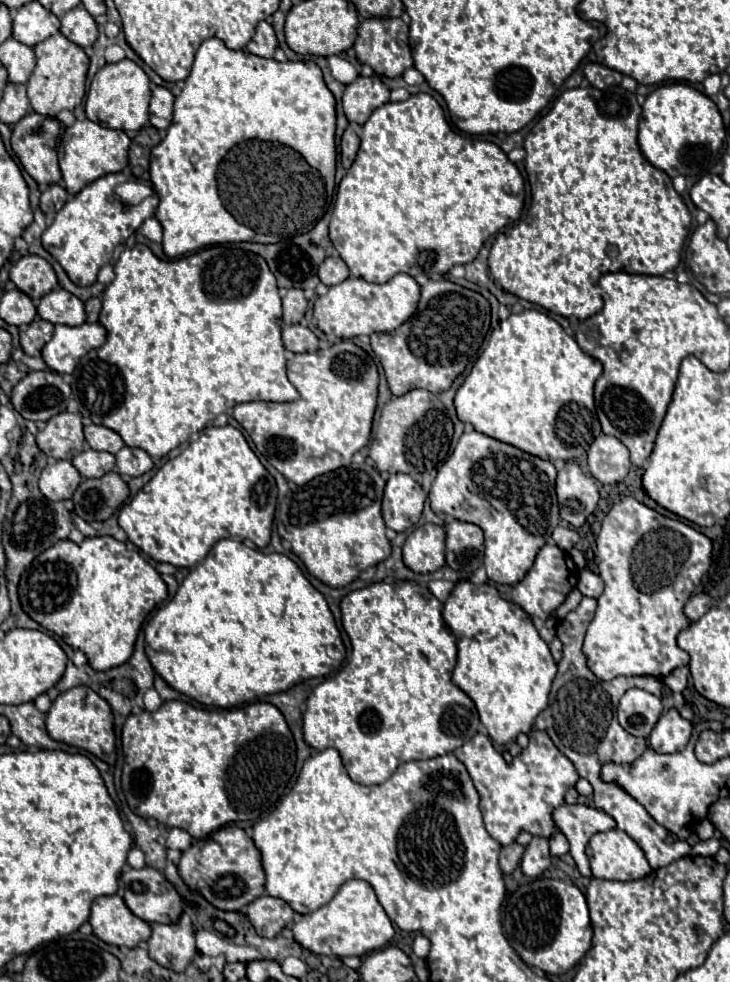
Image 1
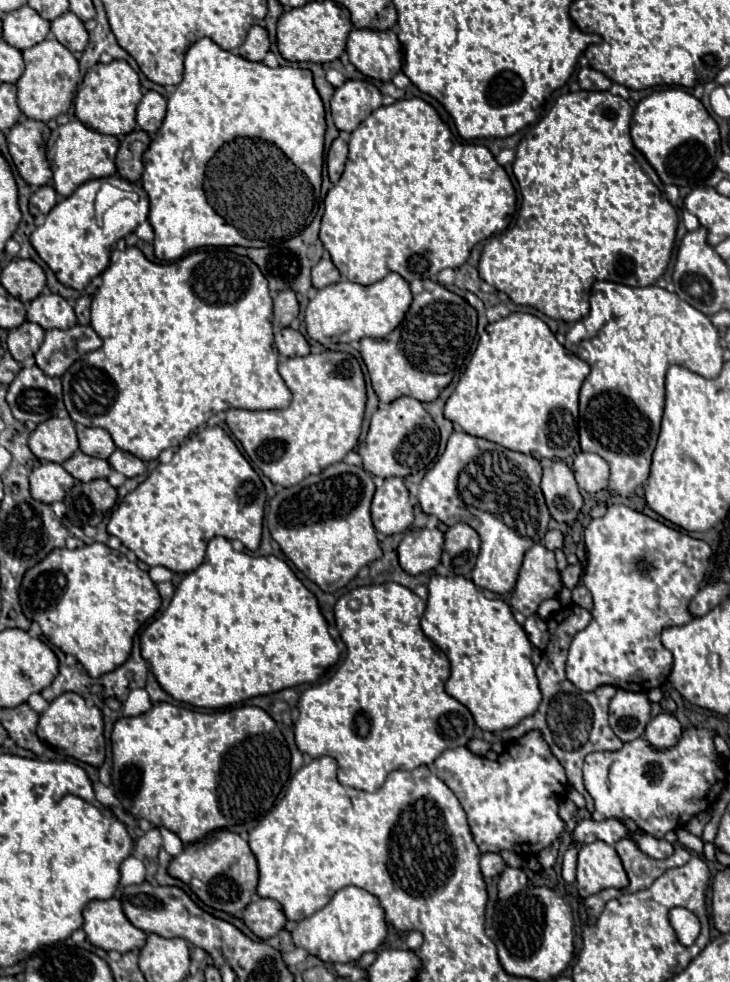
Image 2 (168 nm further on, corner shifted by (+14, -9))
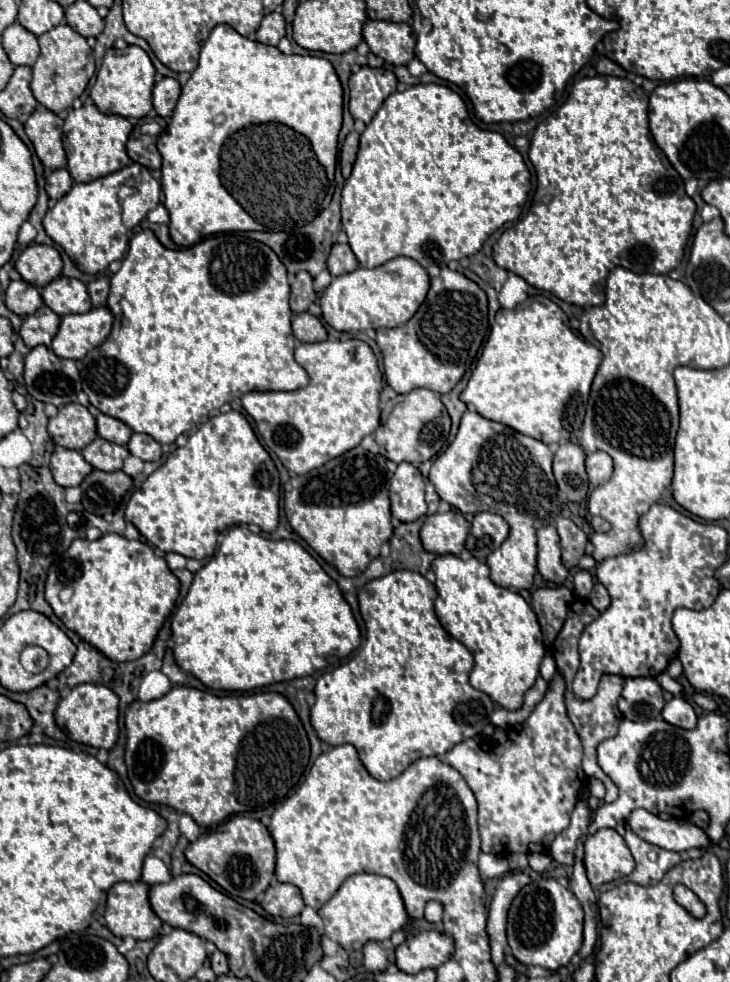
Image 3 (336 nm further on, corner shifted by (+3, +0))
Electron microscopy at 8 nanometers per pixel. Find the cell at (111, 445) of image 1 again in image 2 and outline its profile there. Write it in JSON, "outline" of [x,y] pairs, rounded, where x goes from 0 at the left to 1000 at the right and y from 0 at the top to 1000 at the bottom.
{"outline":[[[107,434],[107,450],[115,462],[132,464],[132,466],[148,466],[159,458],[153,444],[142,436]]]}

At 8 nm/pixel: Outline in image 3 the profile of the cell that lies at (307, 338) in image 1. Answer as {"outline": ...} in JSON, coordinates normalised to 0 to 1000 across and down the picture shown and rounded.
{"outline":[[[423,319],[401,321],[399,333],[401,333],[401,341],[412,349],[429,349],[429,347],[445,347],[448,345],[448,337],[442,335],[440,327]]]}

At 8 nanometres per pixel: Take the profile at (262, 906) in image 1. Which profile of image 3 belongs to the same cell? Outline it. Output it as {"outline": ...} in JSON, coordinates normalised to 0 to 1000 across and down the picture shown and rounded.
{"outline":[[[377,899],[377,901],[371,901],[371,905],[363,907],[358,924],[374,934],[399,936],[412,930],[418,920],[412,915],[412,907],[404,901]]]}

